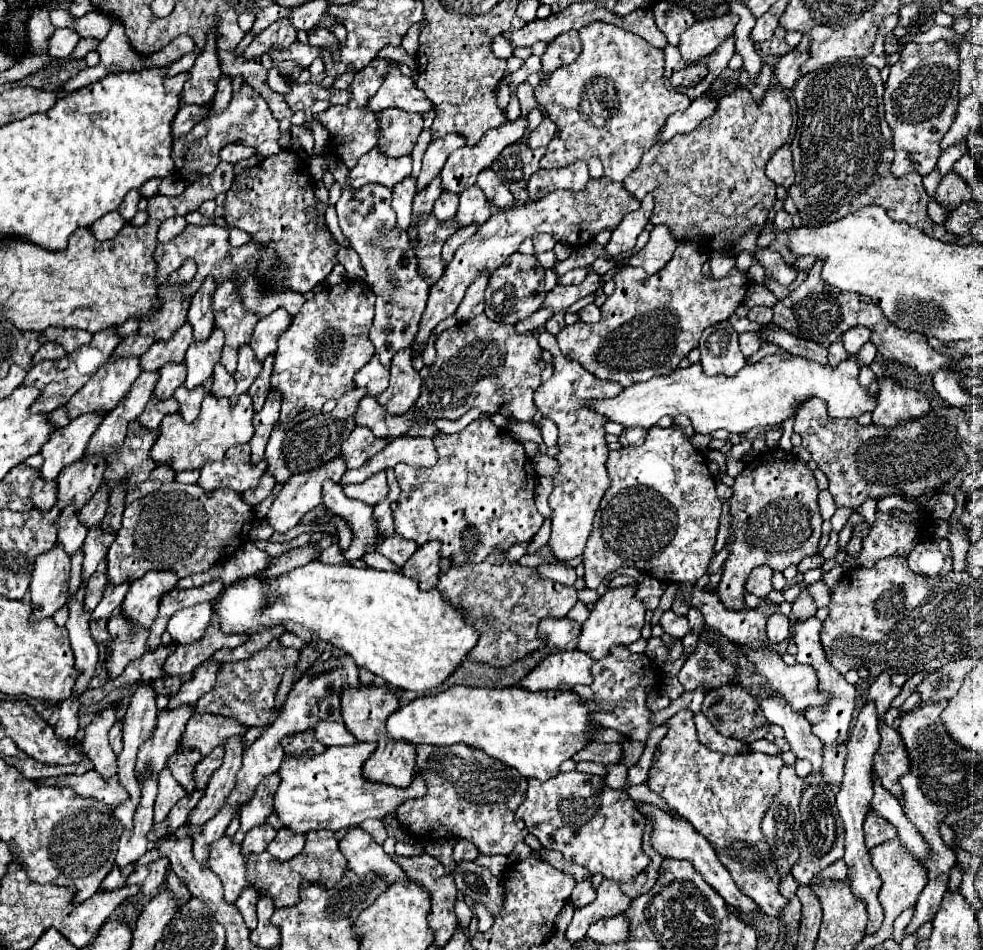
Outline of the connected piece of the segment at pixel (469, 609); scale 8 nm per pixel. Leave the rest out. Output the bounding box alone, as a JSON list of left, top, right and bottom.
[436,549,578,667]

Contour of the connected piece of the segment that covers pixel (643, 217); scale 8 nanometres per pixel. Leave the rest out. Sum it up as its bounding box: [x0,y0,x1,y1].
[604,195,654,255]

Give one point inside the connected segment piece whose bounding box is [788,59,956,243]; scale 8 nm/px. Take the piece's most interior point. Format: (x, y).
(842, 149)

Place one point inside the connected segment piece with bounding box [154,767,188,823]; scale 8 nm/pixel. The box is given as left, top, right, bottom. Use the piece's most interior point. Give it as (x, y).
(169, 791)

